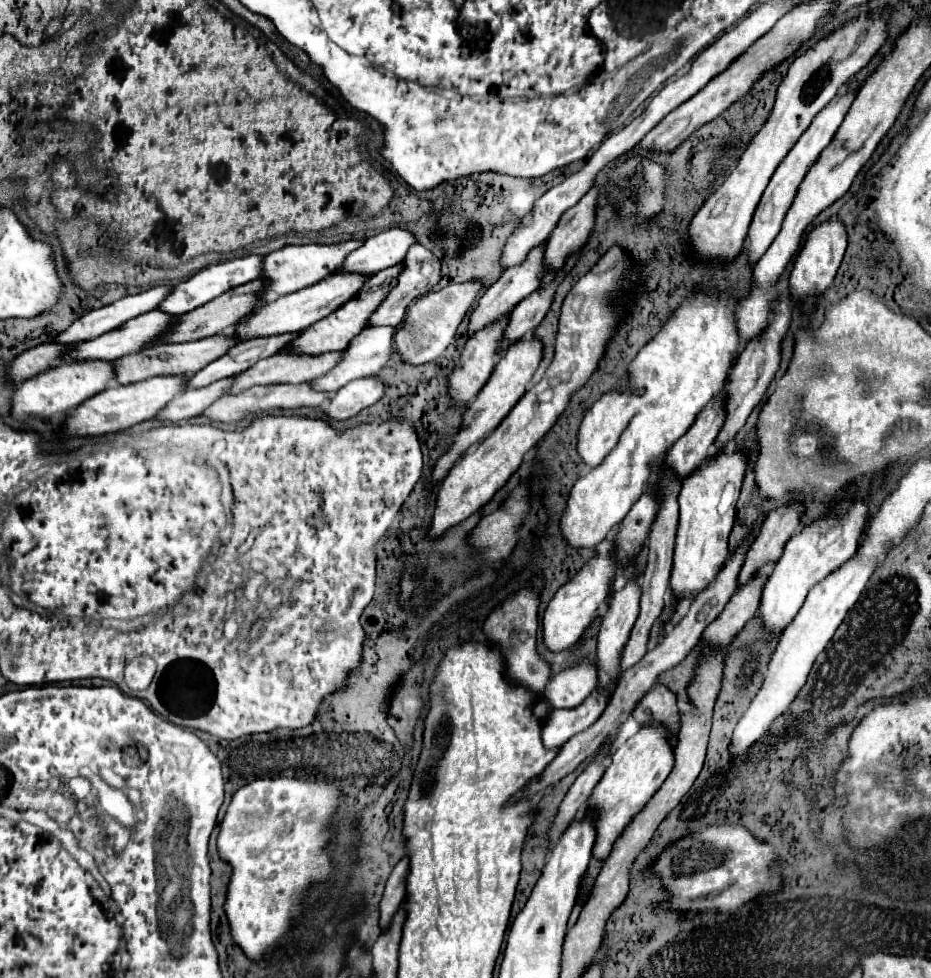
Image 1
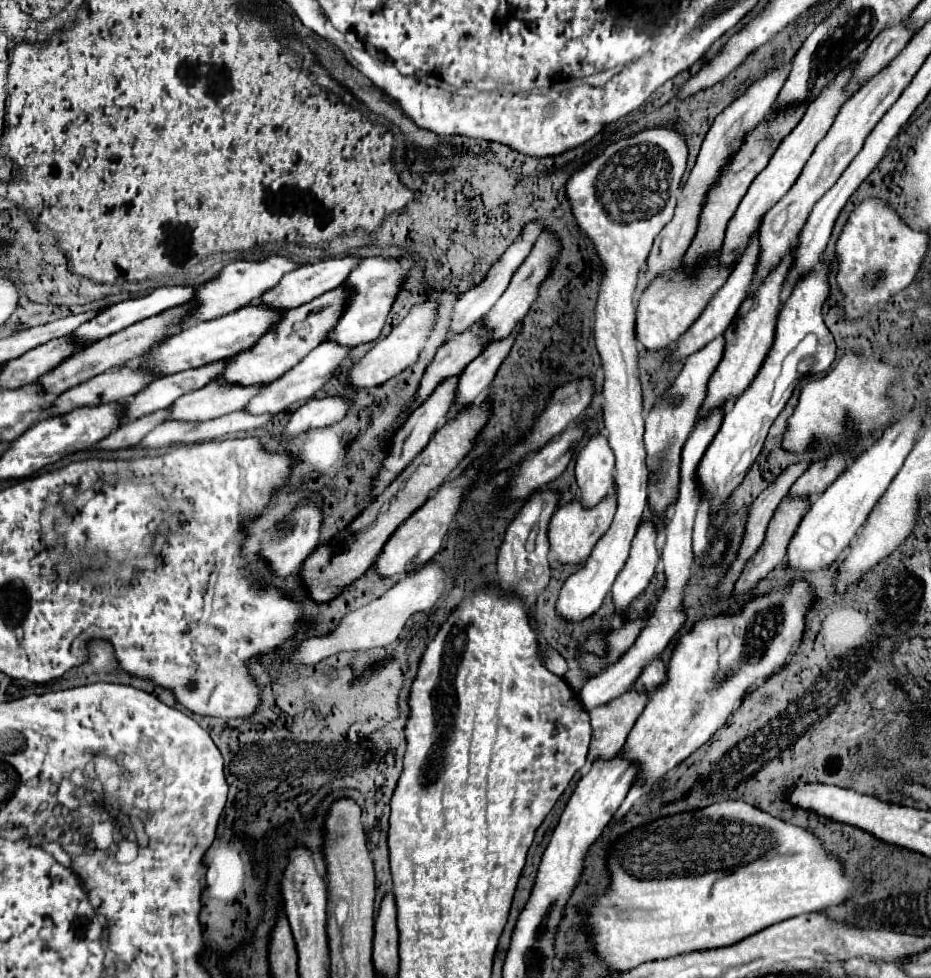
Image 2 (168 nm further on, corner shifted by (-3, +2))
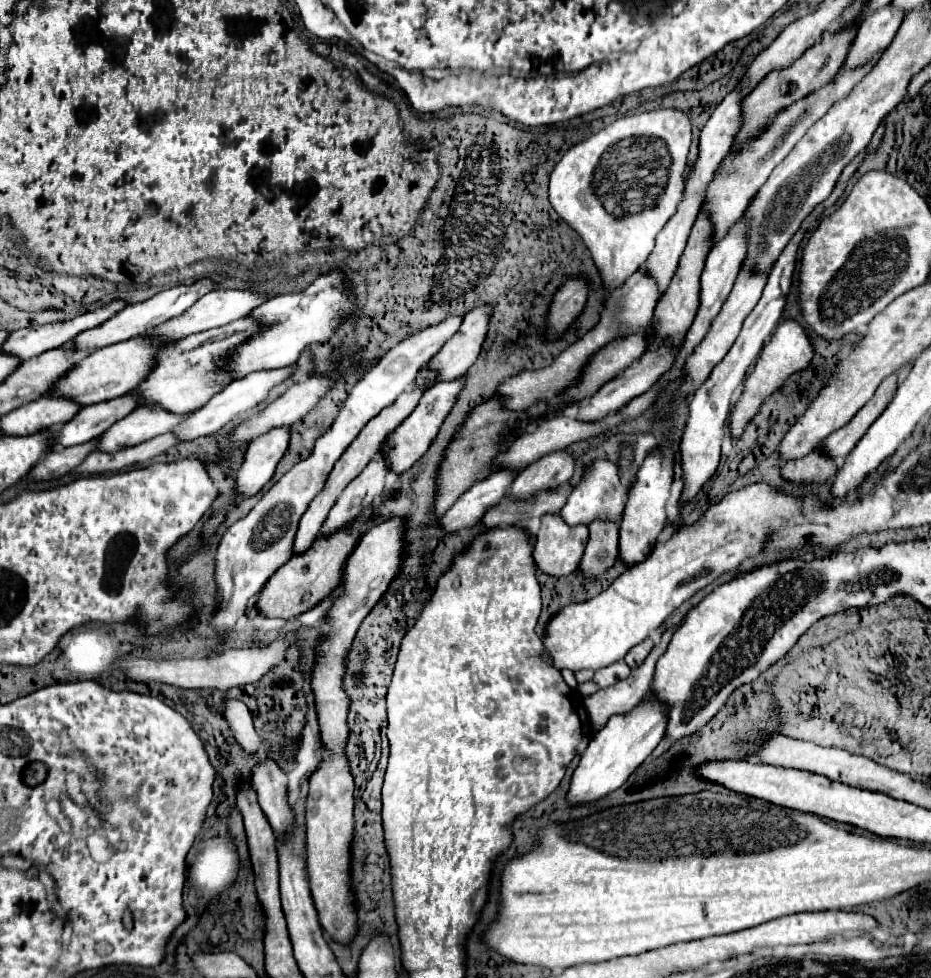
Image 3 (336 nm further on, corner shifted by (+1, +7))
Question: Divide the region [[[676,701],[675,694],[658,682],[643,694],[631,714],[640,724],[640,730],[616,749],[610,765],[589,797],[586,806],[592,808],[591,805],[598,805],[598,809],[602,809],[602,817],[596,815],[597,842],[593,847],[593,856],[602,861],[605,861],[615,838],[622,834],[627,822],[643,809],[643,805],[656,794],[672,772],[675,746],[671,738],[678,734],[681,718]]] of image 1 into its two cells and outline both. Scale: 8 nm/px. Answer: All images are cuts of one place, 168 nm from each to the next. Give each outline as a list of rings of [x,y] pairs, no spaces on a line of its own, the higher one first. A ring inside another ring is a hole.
[[[657,682],[638,700],[631,715],[640,726],[653,720],[660,721],[667,725],[671,734],[676,736],[679,732],[681,718],[676,701],[675,694],[668,687]]]
[[[653,720],[641,725],[636,735],[622,743],[612,755],[610,765],[594,787],[586,804],[589,808],[592,808],[591,805],[598,805],[598,809],[602,809],[602,817],[596,815],[597,842],[593,847],[593,856],[596,858],[605,861],[611,846],[614,846],[615,838],[622,834],[627,822],[643,809],[643,805],[656,794],[672,772],[675,765],[675,746],[671,742],[673,737],[675,736],[667,725]]]

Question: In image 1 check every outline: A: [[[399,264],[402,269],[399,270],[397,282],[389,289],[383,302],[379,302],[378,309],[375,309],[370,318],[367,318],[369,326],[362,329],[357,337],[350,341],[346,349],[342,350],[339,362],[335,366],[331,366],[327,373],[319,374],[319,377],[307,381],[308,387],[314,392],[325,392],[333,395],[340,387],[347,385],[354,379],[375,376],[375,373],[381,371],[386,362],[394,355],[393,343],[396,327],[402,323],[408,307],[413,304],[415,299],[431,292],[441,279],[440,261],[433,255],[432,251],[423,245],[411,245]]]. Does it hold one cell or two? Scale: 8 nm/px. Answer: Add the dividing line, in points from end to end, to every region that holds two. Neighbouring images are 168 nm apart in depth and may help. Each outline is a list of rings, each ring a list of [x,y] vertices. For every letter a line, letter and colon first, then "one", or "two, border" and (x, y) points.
A: two, border (368, 326), (390, 325), (395, 327)

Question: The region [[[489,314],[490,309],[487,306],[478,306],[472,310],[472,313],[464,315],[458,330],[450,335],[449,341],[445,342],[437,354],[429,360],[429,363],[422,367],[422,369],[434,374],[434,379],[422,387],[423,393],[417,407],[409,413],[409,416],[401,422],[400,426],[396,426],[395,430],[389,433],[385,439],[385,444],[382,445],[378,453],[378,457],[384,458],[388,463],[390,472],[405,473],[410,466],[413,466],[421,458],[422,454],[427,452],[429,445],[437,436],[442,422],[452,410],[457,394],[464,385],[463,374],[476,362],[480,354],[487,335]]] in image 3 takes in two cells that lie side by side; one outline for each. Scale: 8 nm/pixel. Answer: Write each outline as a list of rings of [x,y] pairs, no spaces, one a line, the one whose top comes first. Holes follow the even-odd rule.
[[[478,306],[472,313],[464,315],[458,330],[450,335],[449,341],[422,367],[434,374],[434,379],[426,383],[422,391],[438,383],[463,377],[480,354],[487,335],[489,314],[490,309],[487,306]]]
[[[459,377],[451,382],[438,383],[423,391],[417,407],[413,409],[413,412],[409,413],[409,416],[405,418],[405,421],[401,422],[400,426],[396,426],[395,430],[389,433],[389,436],[385,439],[385,444],[382,445],[378,453],[378,457],[384,458],[388,463],[390,472],[395,472],[395,474],[405,473],[410,466],[413,466],[421,458],[422,454],[427,452],[429,445],[437,436],[442,422],[452,410],[456,396],[463,385],[463,379]]]

